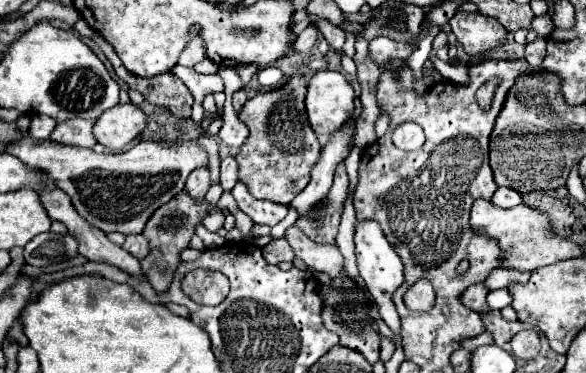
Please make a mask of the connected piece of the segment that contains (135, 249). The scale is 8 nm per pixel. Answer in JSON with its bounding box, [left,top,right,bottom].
[122,234,148,260]

